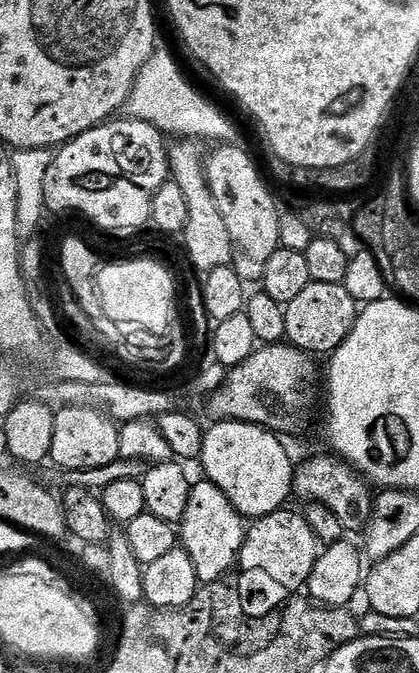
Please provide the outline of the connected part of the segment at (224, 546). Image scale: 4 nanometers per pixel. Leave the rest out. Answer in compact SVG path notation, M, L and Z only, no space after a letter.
M206 478L197 479L186 502L186 514L178 528L178 536L185 552L189 552L196 564L201 585L224 580L227 572L237 567L240 551L246 535L246 520L235 506Z

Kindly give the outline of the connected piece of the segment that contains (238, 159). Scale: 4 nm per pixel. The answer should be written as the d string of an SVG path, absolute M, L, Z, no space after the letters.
M220 146L217 152L210 152L205 159L207 184L211 188L214 202L218 204L218 214L226 222L232 239L232 263L238 278L243 282L263 281L270 258L280 247L278 222L280 212L270 189L264 185L256 164L240 149L240 146Z

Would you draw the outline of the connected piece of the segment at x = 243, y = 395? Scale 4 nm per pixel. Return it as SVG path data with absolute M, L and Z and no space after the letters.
M287 342L257 347L246 362L227 373L224 384L209 397L211 414L217 421L241 420L285 437L306 431L316 412L316 388L312 385L316 364L312 360L309 353Z

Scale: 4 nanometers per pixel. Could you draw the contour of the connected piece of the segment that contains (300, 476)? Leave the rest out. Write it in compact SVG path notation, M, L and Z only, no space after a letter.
M327 455L312 456L309 460L304 460L301 464L299 461L295 465L292 473L292 491L295 499L304 500L303 502L308 504L321 504L328 510L334 510L334 514L338 514L338 522L342 522L345 529L352 530L366 525L371 518L374 501L374 492L369 481L339 456Z

